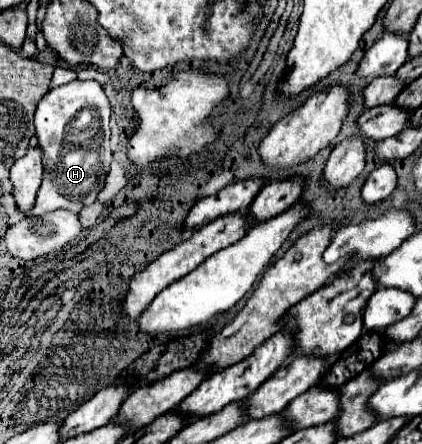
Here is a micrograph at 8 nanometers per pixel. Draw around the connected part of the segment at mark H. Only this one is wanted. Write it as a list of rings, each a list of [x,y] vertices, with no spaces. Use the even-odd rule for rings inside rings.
[[[75,79],[51,89],[41,99],[35,111],[35,135],[37,147],[43,153],[45,175],[29,215],[45,215],[55,209],[79,213],[83,207],[95,203],[111,163],[109,115],[109,99],[97,81]]]

